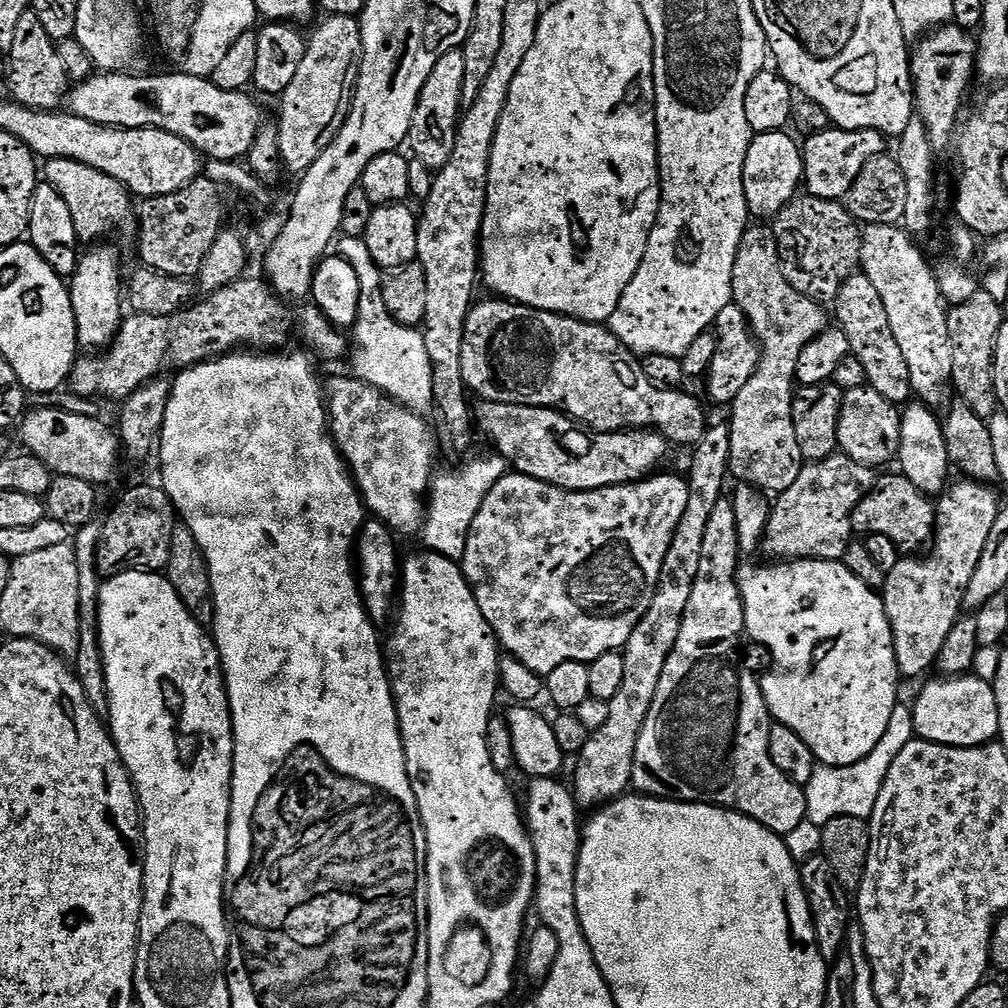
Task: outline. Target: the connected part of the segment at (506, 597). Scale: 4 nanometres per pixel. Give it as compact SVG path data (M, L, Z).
M512 470L492 487L490 494L486 494L486 498L482 502L478 514L474 514L474 522L470 526L462 567L464 577L468 579L468 585L471 586L474 598L478 602L478 610L482 610L482 618L486 618L501 649L507 655L522 662L522 666L537 672L541 678L546 678L550 674L550 670L562 666L562 662L567 660L588 664L602 654L623 649L630 634L634 634L634 626L638 626L638 622L642 622L646 610L650 610L650 602L654 602L654 594L662 574L662 562L666 558L666 550L670 550L670 538L674 538L674 530L678 530L682 510L686 510L687 479L680 477L679 480L676 476L660 475L656 474L651 478L638 480L635 484L619 484L613 488L590 490L589 492L571 492Z

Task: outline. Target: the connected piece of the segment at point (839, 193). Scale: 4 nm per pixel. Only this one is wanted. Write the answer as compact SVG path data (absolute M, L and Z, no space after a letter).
M835 126L827 128L822 134L814 134L803 141L804 178L803 187L807 195L817 196L823 200L843 201L848 195L850 186L858 174L862 174L862 166L870 162L870 158L885 155L886 137L873 128L848 132Z

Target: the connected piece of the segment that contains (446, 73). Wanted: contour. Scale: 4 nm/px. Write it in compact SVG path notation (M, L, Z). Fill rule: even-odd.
M463 51L447 52L438 58L438 66L430 70L430 78L426 78L426 86L422 86L414 118L410 122L407 147L412 147L411 155L415 159L426 162L426 166L433 170L444 168L454 150L457 128L462 117L462 78L466 78Z

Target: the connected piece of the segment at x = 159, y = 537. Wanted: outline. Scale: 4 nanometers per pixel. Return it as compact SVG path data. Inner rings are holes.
M140 484L120 496L112 513L102 522L96 568L101 577L117 576L120 572L163 573L170 562L170 538L178 526L178 513L163 487Z

